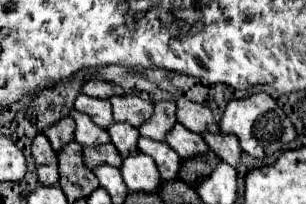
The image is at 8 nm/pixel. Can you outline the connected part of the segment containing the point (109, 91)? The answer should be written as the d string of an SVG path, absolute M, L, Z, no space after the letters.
M88 80L82 88L84 94L92 96L92 98L112 98L112 96L118 96L122 94L118 86L110 84L110 82L104 82L104 80Z

